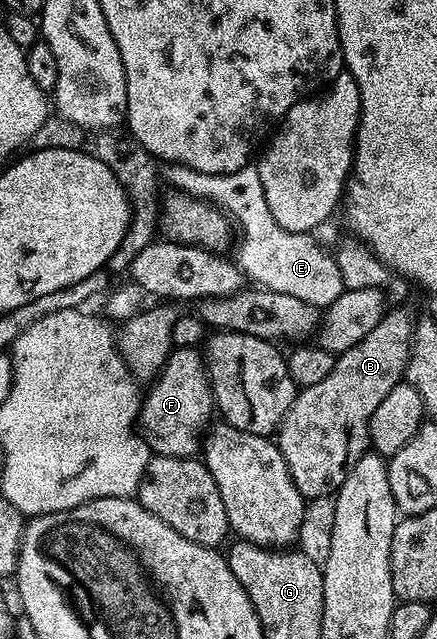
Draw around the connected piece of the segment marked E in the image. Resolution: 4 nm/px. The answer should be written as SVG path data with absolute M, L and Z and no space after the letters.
M164 163L160 167L160 177L164 183L188 196L208 200L227 213L228 217L241 230L243 239L235 246L236 263L240 271L256 285L271 292L290 294L310 305L325 310L345 290L339 263L334 255L326 252L315 240L312 233L296 233L285 230L274 221L273 214L266 205L265 190L262 189L261 176L256 165L250 164L232 174L202 174L184 164Z

